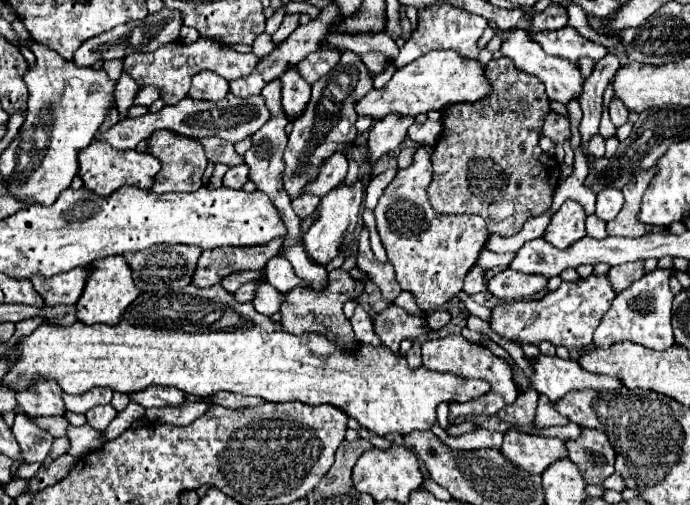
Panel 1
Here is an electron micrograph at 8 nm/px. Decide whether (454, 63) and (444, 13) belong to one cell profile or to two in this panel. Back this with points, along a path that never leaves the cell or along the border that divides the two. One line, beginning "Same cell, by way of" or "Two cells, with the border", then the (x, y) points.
Two cells, with the border (400, 68), (410, 64), (412, 60), (416, 60), (416, 58), (436, 50), (453, 50), (460, 54), (460, 56), (464, 56), (464, 58), (477, 59)

